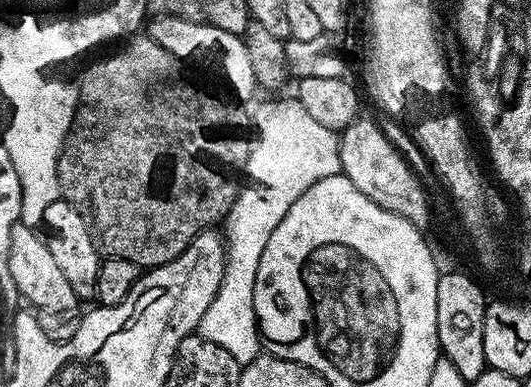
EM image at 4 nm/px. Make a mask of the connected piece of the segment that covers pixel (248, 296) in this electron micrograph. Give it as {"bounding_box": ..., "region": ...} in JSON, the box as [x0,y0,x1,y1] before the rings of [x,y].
{"bounding_box":[198,102,341,364],"region":[[[264,102],[256,111],[251,111],[250,126],[254,133],[248,148],[246,178],[252,183],[241,189],[223,223],[224,274],[198,327],[202,337],[218,344],[218,348],[226,348],[241,364],[254,361],[262,353],[260,328],[254,312],[254,280],[266,243],[274,236],[274,228],[282,224],[282,216],[294,208],[294,200],[298,200],[306,188],[318,180],[326,180],[326,176],[341,173],[337,131],[318,124],[300,102]]]}

